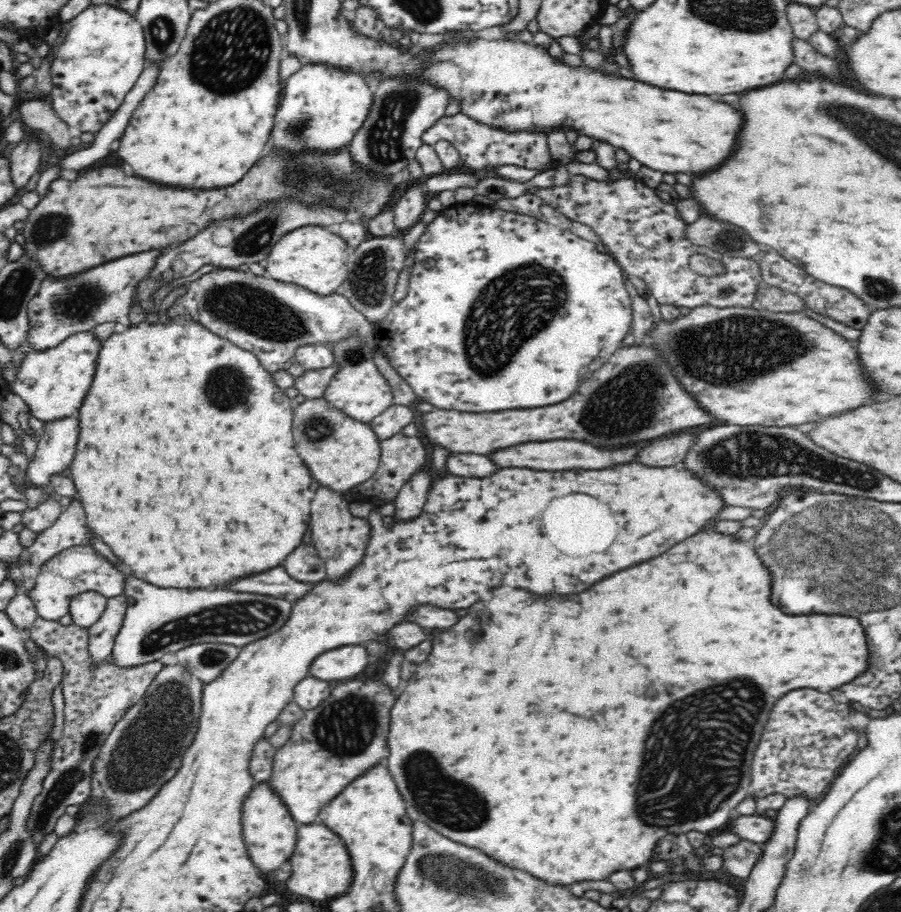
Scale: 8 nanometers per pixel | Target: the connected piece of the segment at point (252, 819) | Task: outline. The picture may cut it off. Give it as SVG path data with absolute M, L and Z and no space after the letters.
M269 781L255 784L248 796L244 799L241 825L243 839L256 868L264 874L270 874L278 870L288 856L294 852L296 846L296 822L292 820L289 807L281 799L281 796L271 787Z

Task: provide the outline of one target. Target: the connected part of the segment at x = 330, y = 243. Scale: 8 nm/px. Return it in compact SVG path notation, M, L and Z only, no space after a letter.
M318 225L303 226L282 235L266 258L266 276L276 281L296 284L317 295L328 296L339 292L347 277L347 259L351 250L347 242L338 236Z

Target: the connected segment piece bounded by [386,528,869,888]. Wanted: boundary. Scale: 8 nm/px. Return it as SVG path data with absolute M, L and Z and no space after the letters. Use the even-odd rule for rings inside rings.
M707 528L676 544L656 560L616 572L586 592L566 598L566 602L560 596L526 596L524 590L504 586L495 589L485 592L482 600L473 604L452 628L440 631L440 636L434 638L432 658L417 666L416 674L409 678L408 686L396 699L388 736L392 752L386 766L396 780L406 806L414 808L418 818L430 828L554 887L570 888L571 884L580 881L606 881L619 870L647 868L656 859L656 843L667 834L690 831L710 834L730 822L738 804L750 796L753 756L774 702L796 688L814 688L822 693L835 691L868 668L868 642L864 628L856 618L782 614L770 604L770 572L760 563L752 544L738 540L734 535L710 532ZM406 708L412 714L410 724L406 724Z

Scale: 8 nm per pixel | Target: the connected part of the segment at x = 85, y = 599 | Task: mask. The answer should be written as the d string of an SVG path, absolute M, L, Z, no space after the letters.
M89 591L78 594L72 598L69 614L72 615L73 624L91 627L101 616L108 604L104 595Z

